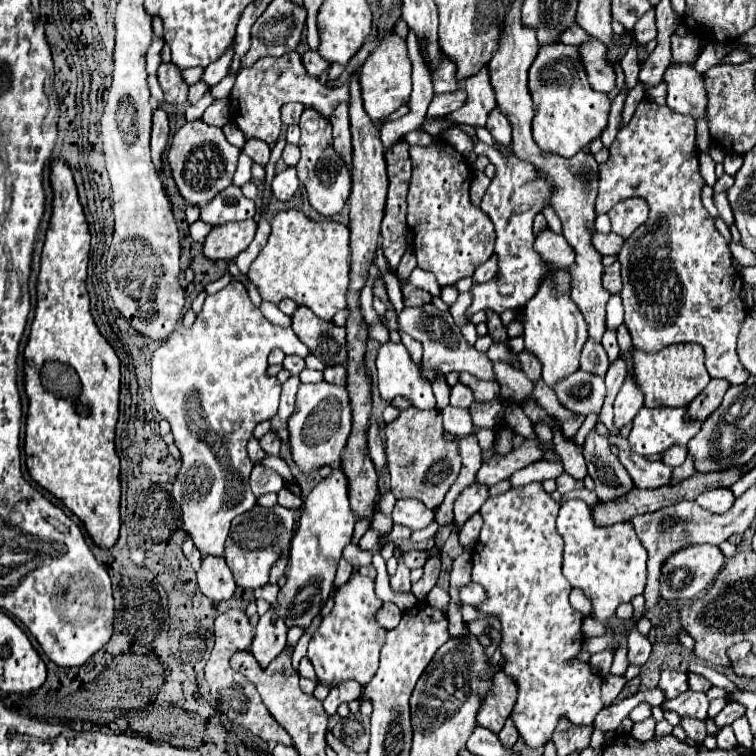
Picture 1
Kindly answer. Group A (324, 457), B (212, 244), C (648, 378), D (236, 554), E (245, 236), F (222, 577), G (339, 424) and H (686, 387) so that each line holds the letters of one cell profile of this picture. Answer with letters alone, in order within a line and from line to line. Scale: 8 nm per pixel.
A G
B E
C H
D
F

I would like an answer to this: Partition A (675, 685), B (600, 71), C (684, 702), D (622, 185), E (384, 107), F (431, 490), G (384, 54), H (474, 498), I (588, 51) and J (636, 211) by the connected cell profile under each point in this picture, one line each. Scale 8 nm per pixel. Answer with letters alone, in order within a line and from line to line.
A
B I
C
D
E G
F
H
J

